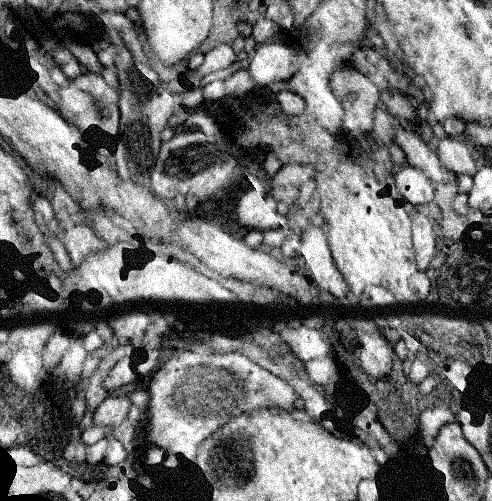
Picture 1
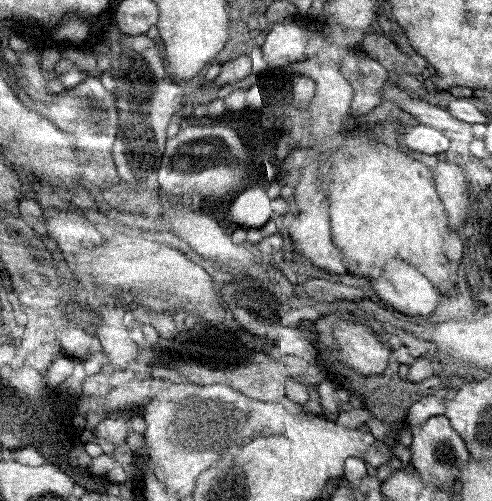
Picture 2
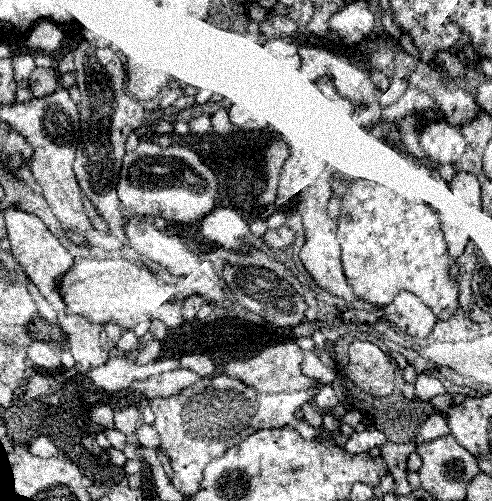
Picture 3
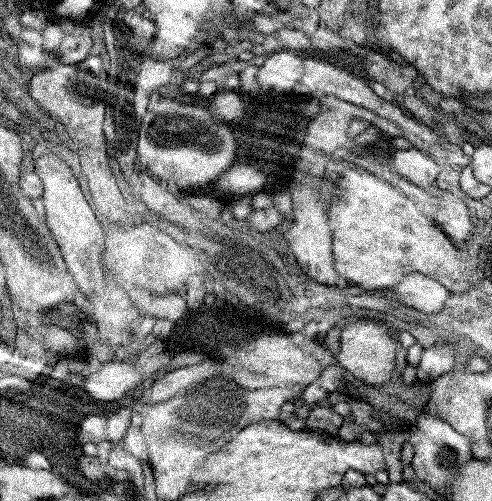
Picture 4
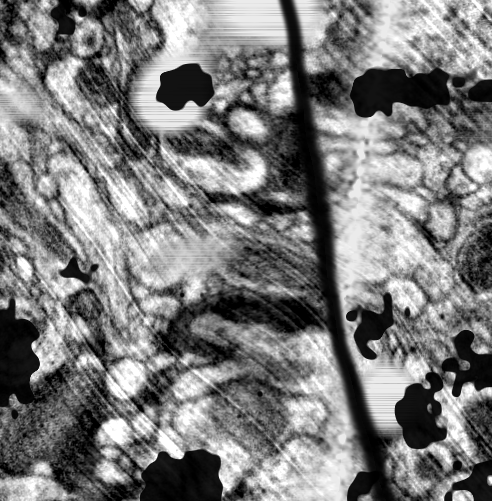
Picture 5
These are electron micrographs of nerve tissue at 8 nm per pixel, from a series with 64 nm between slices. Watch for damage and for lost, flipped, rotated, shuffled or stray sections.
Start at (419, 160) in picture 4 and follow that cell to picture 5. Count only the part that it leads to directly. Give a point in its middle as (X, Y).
(402, 170)

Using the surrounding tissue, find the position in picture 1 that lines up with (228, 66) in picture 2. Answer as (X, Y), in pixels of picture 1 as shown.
(211, 56)

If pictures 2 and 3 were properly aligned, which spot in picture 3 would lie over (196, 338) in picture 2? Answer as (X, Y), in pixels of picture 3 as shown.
(209, 333)

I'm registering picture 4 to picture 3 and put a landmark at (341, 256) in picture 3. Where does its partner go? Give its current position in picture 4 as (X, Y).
(333, 238)

